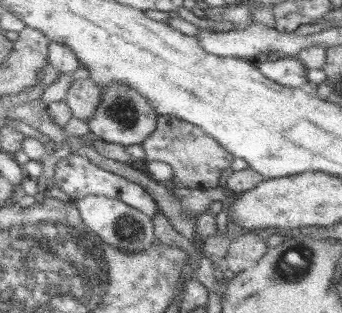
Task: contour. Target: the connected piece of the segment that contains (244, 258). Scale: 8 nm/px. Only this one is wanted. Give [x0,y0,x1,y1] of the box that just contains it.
[225,233,269,274]

